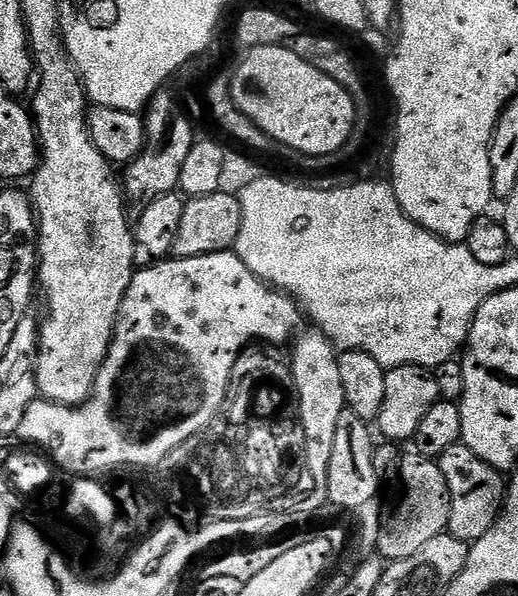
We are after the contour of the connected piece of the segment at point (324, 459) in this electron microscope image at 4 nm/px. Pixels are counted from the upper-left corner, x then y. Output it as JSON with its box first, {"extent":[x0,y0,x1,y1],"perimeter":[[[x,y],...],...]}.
{"extent":[295,329,347,481],"perimeter":[[[310,329],[308,333],[298,338],[295,367],[299,387],[303,393],[303,403],[306,403],[308,465],[310,474],[312,476],[315,474],[319,481],[327,478],[327,470],[333,457],[333,441],[337,438],[337,421],[341,421],[341,413],[347,407],[345,385],[341,385],[338,364],[337,348],[322,331]]]}

